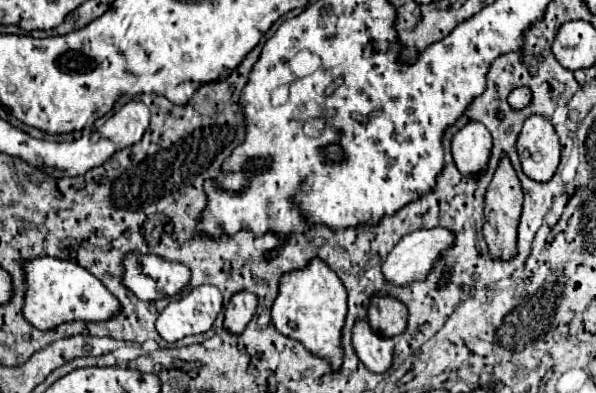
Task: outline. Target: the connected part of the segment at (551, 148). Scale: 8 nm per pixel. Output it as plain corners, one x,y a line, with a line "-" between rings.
538,114
526,118
518,134
516,150
522,170
528,178
536,182
548,182
554,176
560,160
560,144
548,118

